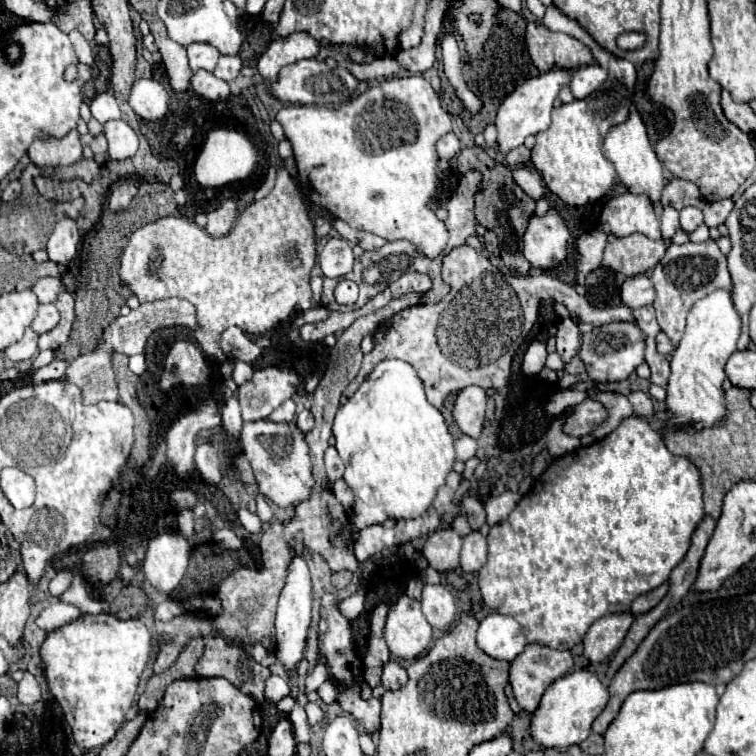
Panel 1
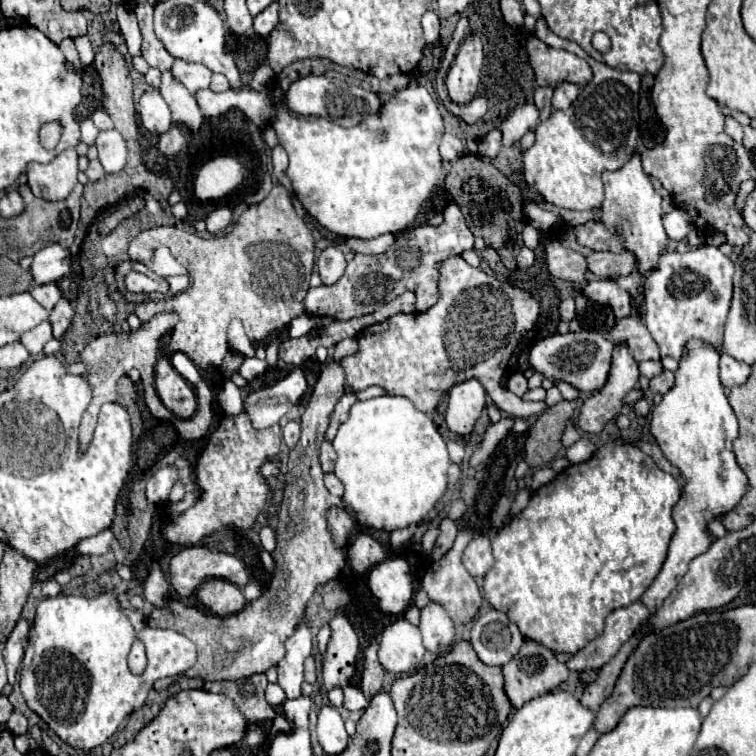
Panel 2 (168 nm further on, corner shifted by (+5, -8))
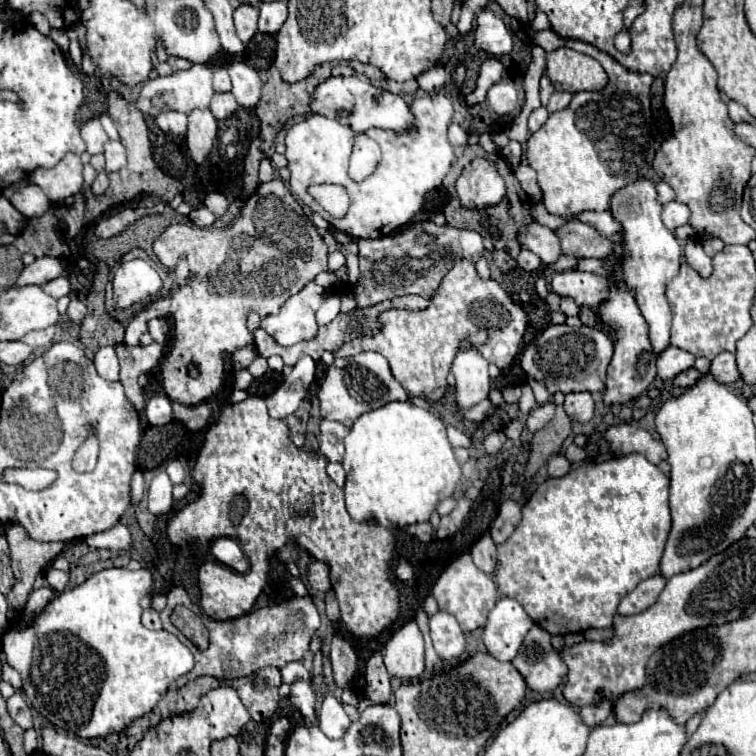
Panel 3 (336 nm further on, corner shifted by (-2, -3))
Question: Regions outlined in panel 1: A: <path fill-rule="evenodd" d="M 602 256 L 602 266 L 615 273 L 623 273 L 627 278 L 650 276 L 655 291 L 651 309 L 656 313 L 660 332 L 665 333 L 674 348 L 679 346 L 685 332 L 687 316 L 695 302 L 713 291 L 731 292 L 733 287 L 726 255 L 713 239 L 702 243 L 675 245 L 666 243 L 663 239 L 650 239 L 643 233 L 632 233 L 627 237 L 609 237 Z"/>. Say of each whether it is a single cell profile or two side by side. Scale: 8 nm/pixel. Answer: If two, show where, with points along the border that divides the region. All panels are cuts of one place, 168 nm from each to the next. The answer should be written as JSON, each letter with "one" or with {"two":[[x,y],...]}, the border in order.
{"A":{"two":[[668,243],[664,254],[654,265],[649,275]]}}

